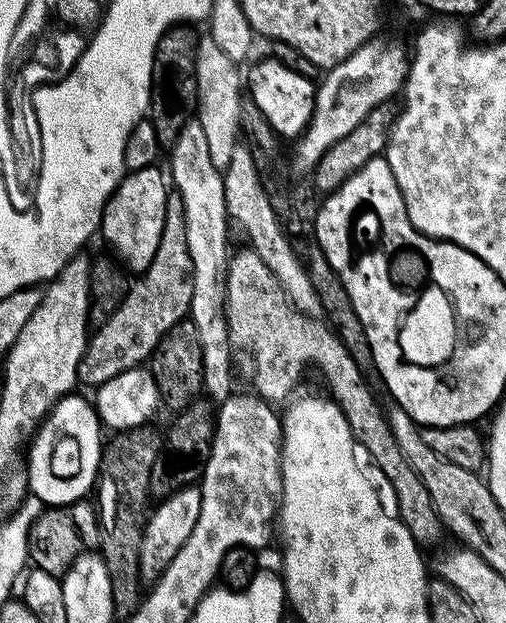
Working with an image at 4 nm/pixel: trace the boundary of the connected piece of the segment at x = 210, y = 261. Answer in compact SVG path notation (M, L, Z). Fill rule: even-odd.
M192 119L180 133L170 149L171 182L182 197L186 216L186 251L192 257L194 266L194 288L188 318L200 333L202 350L202 385L205 394L215 401L227 399L232 393L234 367L230 364L232 346L229 329L226 326L226 274L228 252L226 253L226 223L228 214L225 203L224 176L221 168L214 166L209 154L208 140L203 126Z

